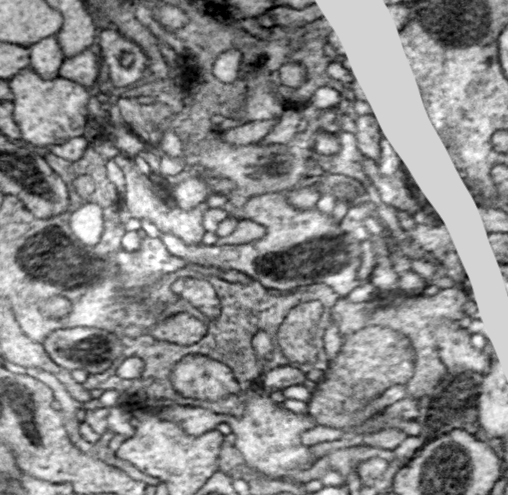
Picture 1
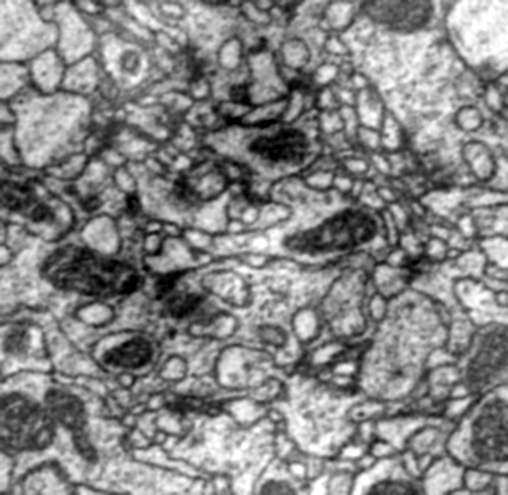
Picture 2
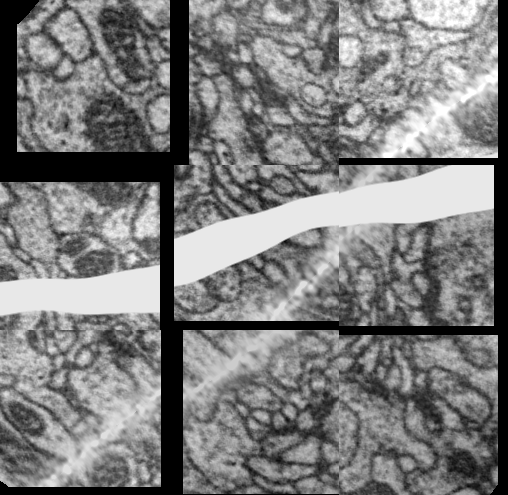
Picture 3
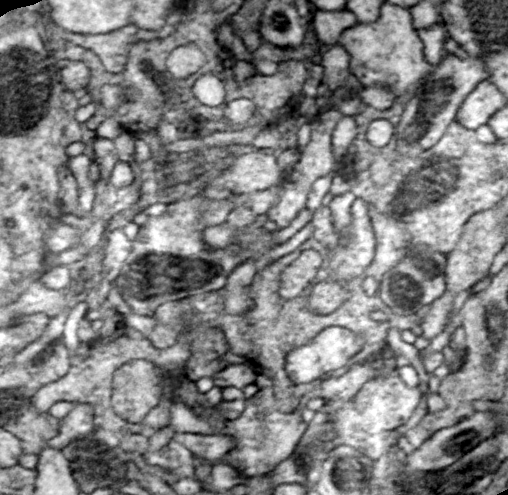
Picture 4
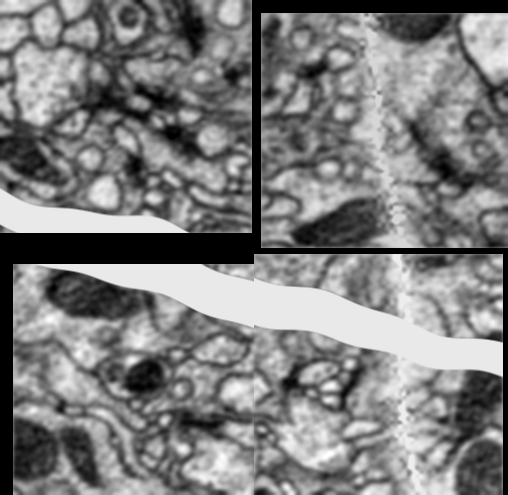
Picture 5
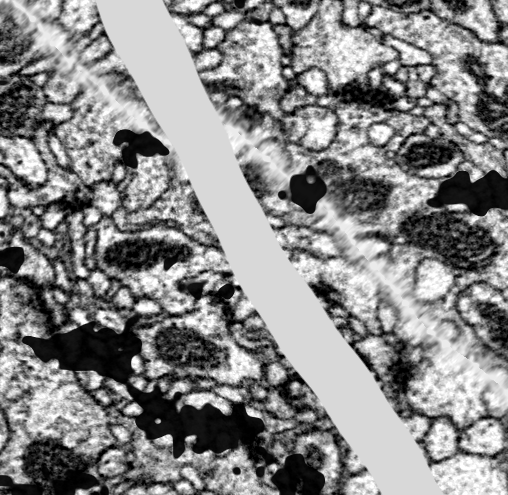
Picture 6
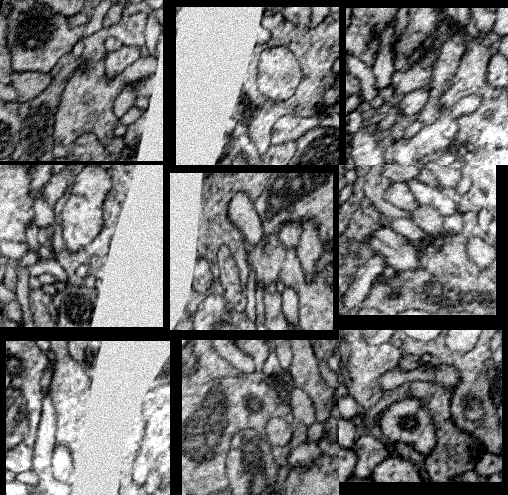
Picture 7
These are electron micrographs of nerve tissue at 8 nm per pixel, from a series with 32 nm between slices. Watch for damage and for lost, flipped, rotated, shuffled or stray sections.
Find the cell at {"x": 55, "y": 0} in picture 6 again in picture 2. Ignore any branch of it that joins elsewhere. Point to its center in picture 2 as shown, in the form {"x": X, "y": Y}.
{"x": 475, "y": 480}

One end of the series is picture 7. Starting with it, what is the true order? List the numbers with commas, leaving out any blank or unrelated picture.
7, 4, 3, 5, 1, 2, 6

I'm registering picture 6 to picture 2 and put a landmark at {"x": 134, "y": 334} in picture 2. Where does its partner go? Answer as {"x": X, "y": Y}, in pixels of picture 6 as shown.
{"x": 418, "y": 173}

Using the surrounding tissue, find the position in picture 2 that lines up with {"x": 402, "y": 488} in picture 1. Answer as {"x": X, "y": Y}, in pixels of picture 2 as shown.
{"x": 455, "y": 451}

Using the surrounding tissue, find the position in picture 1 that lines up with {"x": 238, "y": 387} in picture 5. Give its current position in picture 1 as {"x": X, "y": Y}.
{"x": 191, "y": 369}

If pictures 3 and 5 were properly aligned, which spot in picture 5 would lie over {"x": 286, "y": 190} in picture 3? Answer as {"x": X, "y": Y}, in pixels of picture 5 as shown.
{"x": 266, "y": 204}

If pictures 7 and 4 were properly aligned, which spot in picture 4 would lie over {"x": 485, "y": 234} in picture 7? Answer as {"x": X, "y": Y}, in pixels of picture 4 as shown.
{"x": 95, "y": 103}

